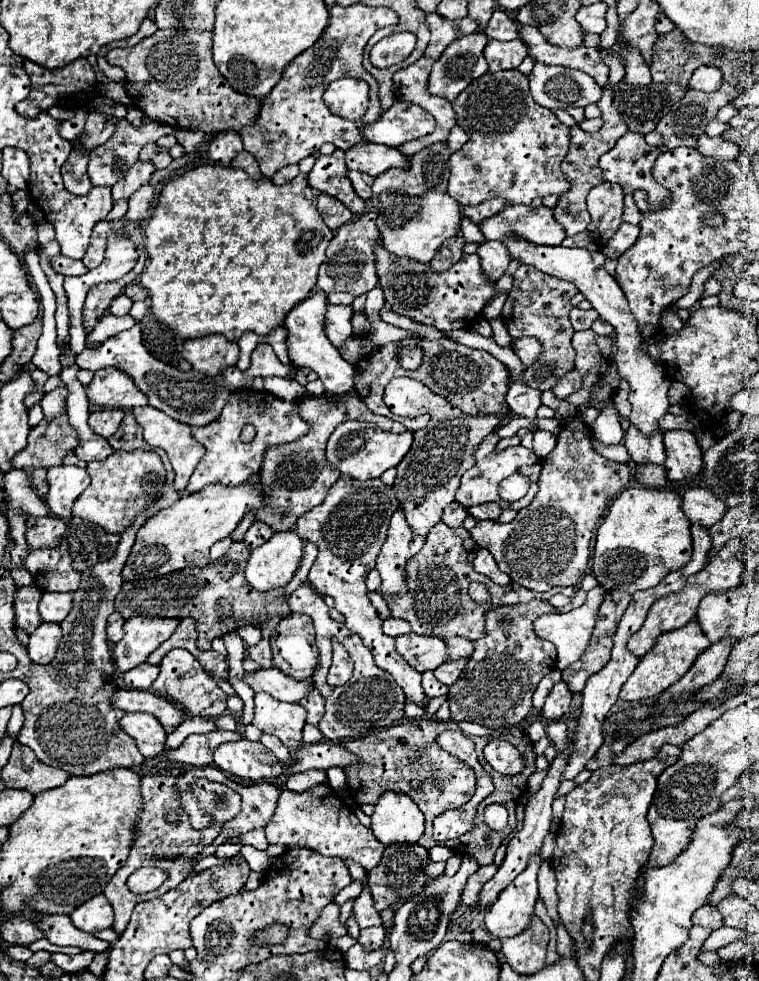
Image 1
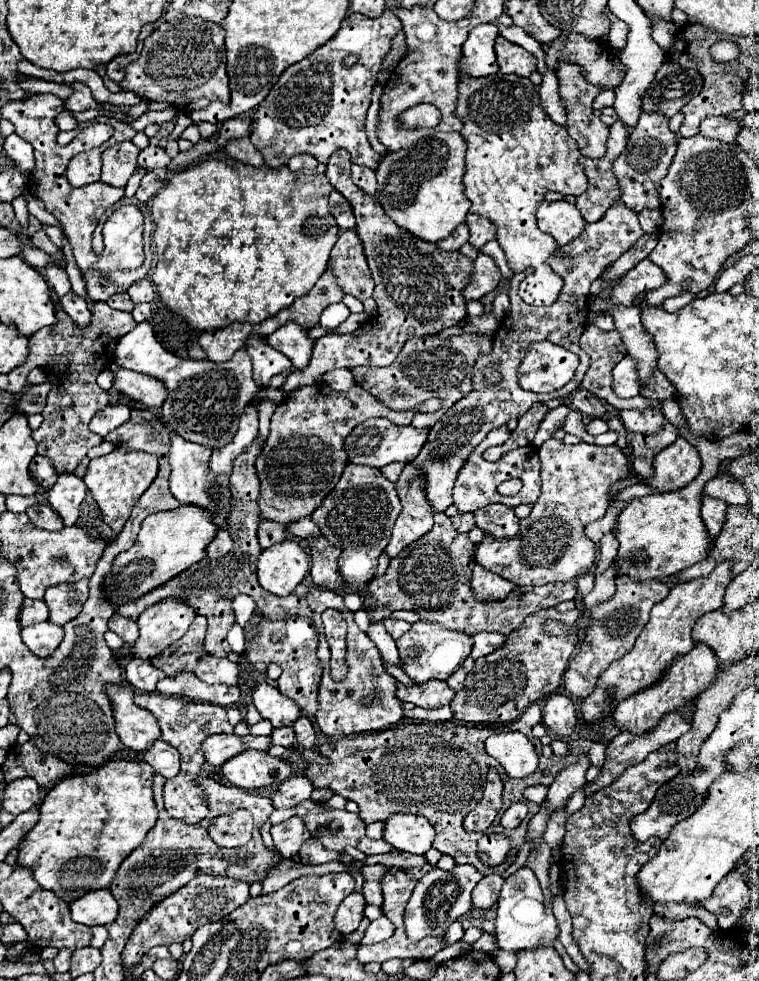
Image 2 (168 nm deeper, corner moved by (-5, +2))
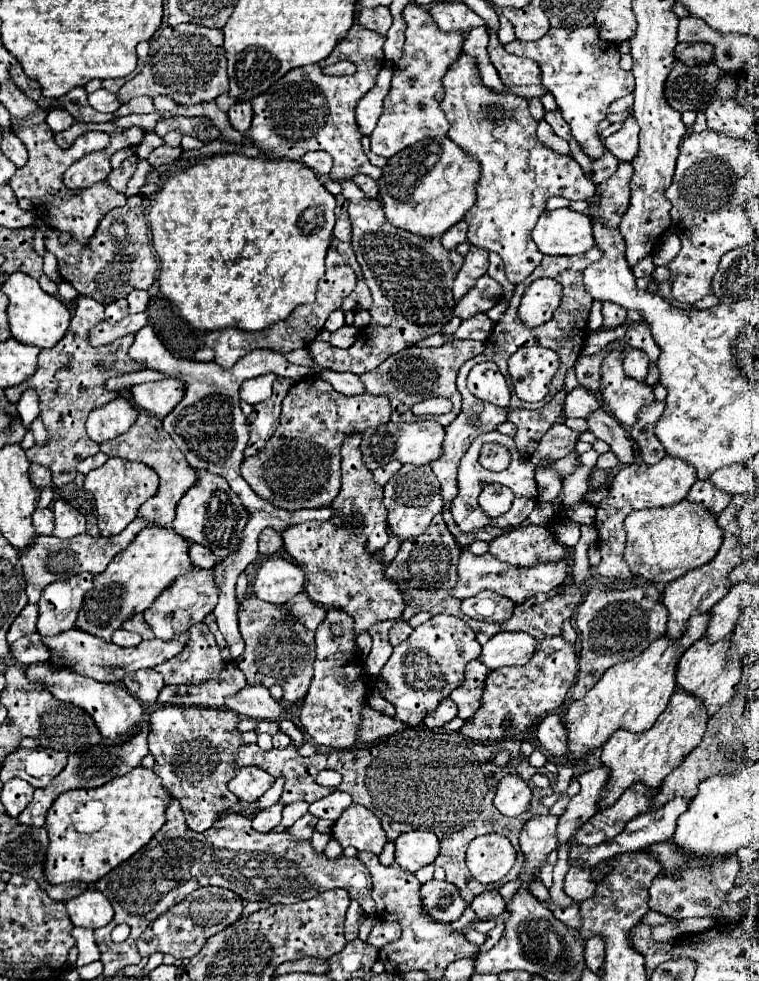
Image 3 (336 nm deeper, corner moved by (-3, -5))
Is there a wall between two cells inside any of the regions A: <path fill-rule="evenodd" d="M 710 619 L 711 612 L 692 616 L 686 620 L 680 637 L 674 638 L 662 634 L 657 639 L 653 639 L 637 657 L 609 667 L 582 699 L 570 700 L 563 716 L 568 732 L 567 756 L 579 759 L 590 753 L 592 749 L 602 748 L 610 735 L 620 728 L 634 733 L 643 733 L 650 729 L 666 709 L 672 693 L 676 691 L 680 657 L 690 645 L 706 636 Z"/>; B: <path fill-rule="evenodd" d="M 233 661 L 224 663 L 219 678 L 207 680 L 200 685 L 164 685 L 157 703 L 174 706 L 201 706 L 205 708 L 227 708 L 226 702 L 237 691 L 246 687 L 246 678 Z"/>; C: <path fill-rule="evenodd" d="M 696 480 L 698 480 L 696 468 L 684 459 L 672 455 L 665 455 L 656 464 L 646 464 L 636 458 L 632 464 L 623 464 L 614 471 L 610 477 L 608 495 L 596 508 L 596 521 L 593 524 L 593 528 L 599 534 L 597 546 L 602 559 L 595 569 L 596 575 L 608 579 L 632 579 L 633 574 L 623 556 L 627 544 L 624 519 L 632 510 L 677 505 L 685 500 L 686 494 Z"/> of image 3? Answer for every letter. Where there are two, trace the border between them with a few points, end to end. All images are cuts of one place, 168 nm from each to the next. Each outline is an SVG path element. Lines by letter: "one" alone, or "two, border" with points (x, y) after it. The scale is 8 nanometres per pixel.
A: one
B: one
C: one

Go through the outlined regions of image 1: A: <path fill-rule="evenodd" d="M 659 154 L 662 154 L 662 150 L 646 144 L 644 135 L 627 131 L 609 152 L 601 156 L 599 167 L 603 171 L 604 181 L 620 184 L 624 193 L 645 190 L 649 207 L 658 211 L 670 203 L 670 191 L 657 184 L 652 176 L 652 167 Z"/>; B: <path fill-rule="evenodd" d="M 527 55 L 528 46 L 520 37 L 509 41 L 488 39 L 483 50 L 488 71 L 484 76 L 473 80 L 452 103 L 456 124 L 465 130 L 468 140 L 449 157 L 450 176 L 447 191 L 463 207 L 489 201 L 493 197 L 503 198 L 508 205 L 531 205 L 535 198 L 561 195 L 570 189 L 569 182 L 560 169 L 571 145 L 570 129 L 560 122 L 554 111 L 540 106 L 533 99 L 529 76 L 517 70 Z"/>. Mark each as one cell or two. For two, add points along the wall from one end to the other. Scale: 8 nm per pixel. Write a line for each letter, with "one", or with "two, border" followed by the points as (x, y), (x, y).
A: one
B: two, border (516, 69), (509, 68), (488, 72)

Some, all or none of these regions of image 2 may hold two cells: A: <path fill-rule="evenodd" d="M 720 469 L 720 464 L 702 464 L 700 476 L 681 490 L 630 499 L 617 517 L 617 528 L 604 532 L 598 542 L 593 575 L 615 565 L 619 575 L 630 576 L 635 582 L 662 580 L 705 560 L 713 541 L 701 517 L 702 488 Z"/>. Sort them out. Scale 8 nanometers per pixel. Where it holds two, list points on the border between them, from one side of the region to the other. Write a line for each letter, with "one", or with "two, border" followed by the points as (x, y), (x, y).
A: two, border (613, 530), (618, 542), (613, 564)

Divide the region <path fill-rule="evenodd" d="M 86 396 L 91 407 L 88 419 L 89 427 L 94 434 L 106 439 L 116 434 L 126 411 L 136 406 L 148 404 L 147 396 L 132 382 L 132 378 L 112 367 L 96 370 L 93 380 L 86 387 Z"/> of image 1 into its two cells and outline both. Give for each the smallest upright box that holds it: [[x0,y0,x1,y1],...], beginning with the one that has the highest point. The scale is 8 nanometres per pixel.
[[86,367,148,411],[88,408,125,439]]

